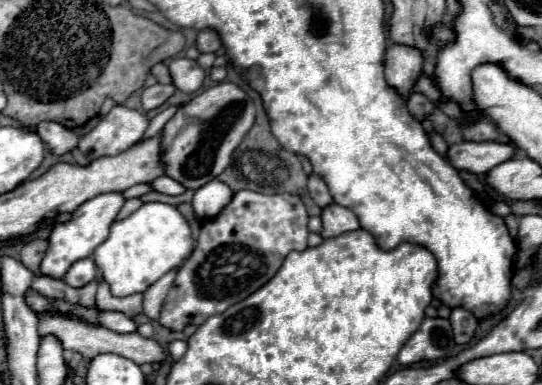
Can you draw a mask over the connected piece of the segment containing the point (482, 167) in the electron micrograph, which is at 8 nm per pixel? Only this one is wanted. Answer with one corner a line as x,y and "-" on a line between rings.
460,142
448,148
448,162
458,170
486,174
500,162
516,156
516,146
500,142

